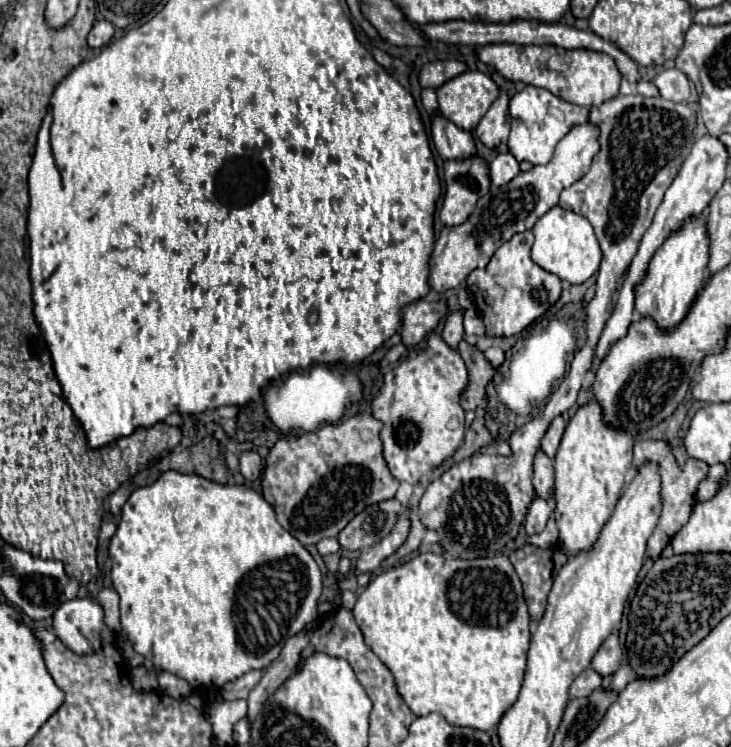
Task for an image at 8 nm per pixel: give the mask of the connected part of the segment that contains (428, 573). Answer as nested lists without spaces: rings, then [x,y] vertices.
[[[420,553],[412,561],[376,575],[368,583],[368,587],[360,593],[352,613],[354,613],[354,619],[356,619],[358,627],[364,633],[366,645],[370,645],[370,649],[394,673],[398,693],[404,697],[406,705],[412,709],[414,715],[422,717],[422,715],[428,715],[428,713],[440,713],[450,725],[474,727],[474,729],[488,731],[488,729],[496,727],[500,723],[502,715],[506,713],[506,709],[510,709],[516,703],[518,691],[520,691],[520,685],[522,685],[522,679],[524,679],[526,655],[528,655],[528,645],[530,645],[530,617],[528,617],[528,607],[526,607],[524,597],[522,597],[520,579],[518,579],[512,563],[508,561],[508,557],[486,557],[486,559],[466,561],[466,559],[448,559],[448,557],[436,555],[436,553]]]

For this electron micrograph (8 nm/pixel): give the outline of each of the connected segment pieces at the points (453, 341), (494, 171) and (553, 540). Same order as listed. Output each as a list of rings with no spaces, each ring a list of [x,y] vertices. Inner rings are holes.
[[[454,311],[448,315],[446,323],[444,323],[444,331],[442,331],[442,337],[444,341],[450,345],[450,347],[456,347],[462,337],[464,337],[464,329],[462,329],[462,319],[464,319],[464,313],[462,311]]]
[[[502,153],[490,163],[490,179],[496,187],[510,183],[518,173],[518,161],[510,153]]]
[[[550,517],[550,521],[548,521],[546,529],[544,529],[542,533],[538,533],[538,535],[532,535],[528,541],[530,541],[532,545],[542,547],[542,549],[556,547],[556,545],[558,545],[558,527],[556,527],[556,519],[554,519],[554,517]]]

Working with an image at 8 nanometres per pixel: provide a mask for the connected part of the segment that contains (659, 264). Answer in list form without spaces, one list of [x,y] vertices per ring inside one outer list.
[[[694,217],[670,235],[666,243],[656,251],[644,281],[636,287],[636,311],[650,317],[658,329],[672,331],[688,315],[692,303],[702,293],[706,283],[706,263],[708,263],[708,235],[702,217]]]

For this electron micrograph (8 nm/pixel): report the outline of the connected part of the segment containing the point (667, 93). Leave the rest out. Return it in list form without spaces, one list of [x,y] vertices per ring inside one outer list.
[[[664,69],[656,75],[654,85],[660,89],[660,97],[668,101],[686,101],[690,97],[688,77],[680,69]]]

